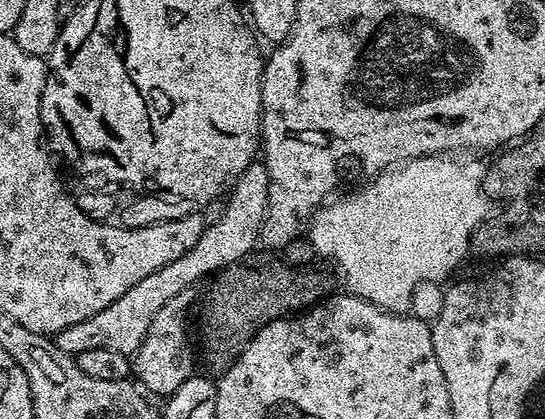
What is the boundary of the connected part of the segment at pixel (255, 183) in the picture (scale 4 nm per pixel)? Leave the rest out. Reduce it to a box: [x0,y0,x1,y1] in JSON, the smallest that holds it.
[53,160,268,356]

